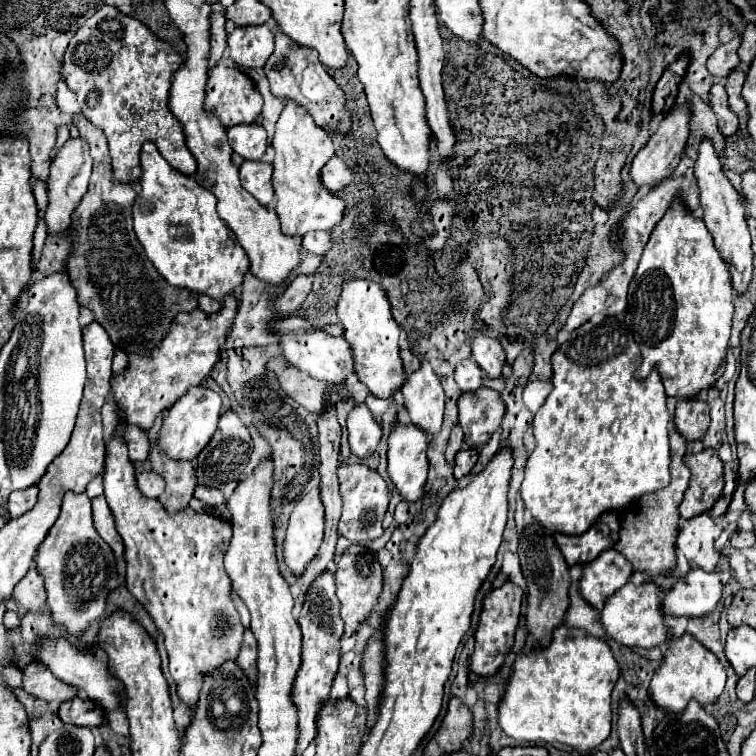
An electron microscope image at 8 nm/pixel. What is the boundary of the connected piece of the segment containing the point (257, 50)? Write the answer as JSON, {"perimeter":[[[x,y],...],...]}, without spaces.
{"perimeter":[[[269,25],[237,27],[229,33],[229,57],[243,69],[259,69],[273,53],[273,31]]]}

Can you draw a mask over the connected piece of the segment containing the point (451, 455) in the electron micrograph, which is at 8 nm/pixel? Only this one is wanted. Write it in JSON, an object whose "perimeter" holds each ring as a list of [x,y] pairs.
{"perimeter":[[[455,425],[453,431],[451,431],[451,437],[449,437],[449,447],[447,447],[447,451],[445,451],[447,463],[453,463],[453,461],[455,461],[455,455],[457,455],[457,451],[459,451],[461,447],[463,447],[463,431],[461,431],[459,425]]]}

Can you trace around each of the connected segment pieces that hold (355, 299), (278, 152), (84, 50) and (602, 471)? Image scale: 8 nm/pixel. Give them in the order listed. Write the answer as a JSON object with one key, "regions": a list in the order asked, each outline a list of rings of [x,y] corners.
{"regions":[[[[349,279],[337,301],[337,317],[343,325],[343,337],[351,343],[355,373],[375,397],[389,399],[405,383],[405,371],[399,357],[399,325],[391,315],[387,291],[371,279]]],[[[287,101],[277,121],[271,145],[275,149],[275,171],[271,183],[275,189],[275,209],[281,221],[281,231],[285,235],[305,235],[309,231],[327,231],[339,225],[345,201],[321,183],[321,169],[335,155],[329,133],[317,127],[305,109],[293,101]]],[[[105,5],[85,25],[75,33],[67,51],[63,65],[63,79],[69,89],[77,95],[81,113],[99,129],[103,129],[109,141],[109,155],[113,161],[113,175],[123,183],[133,183],[141,179],[140,151],[143,143],[153,141],[163,155],[163,159],[183,175],[195,173],[195,157],[185,145],[185,133],[181,123],[169,113],[167,99],[173,73],[183,63],[183,57],[165,41],[159,41],[141,21],[119,13],[115,7]]],[[[607,317],[601,325],[593,325],[593,323],[581,325],[575,331],[575,335],[569,341],[565,341],[553,353],[551,363],[553,363],[553,385],[555,385],[555,389],[547,397],[545,405],[537,411],[535,421],[533,421],[533,431],[535,431],[537,447],[531,453],[531,457],[527,461],[527,467],[525,467],[525,481],[521,485],[521,497],[523,497],[525,509],[545,529],[559,531],[559,533],[565,533],[565,535],[581,535],[581,533],[585,533],[597,521],[599,515],[609,513],[609,511],[619,511],[619,509],[627,507],[631,501],[639,499],[641,495],[659,491],[659,489],[669,485],[669,481],[671,481],[671,475],[669,475],[669,421],[671,421],[671,415],[669,415],[669,411],[665,407],[667,395],[663,391],[661,379],[659,377],[647,377],[645,381],[637,381],[633,377],[637,367],[639,367],[639,347],[633,341],[633,335],[629,333],[629,329],[623,323],[619,323],[615,317]]]]}

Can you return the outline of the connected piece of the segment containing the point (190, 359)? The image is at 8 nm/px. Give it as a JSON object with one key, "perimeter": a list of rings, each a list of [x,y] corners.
{"perimeter":[[[235,295],[225,297],[223,309],[215,315],[205,315],[201,309],[195,309],[191,313],[179,313],[171,323],[169,333],[165,335],[161,345],[153,349],[151,355],[143,357],[129,353],[129,369],[121,375],[115,375],[111,383],[115,403],[125,411],[127,421],[139,425],[143,431],[149,431],[161,409],[171,407],[181,395],[185,395],[189,385],[199,385],[217,363],[219,349],[225,343],[235,315]]]}

